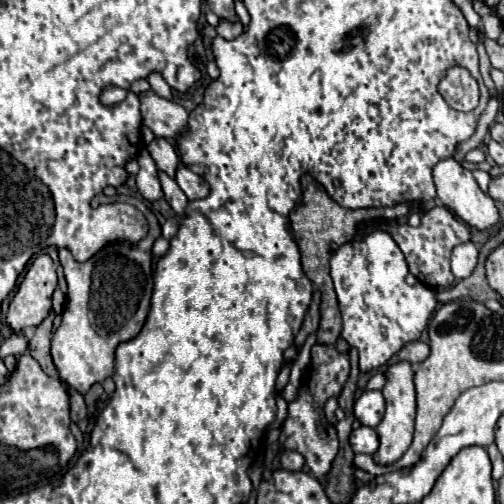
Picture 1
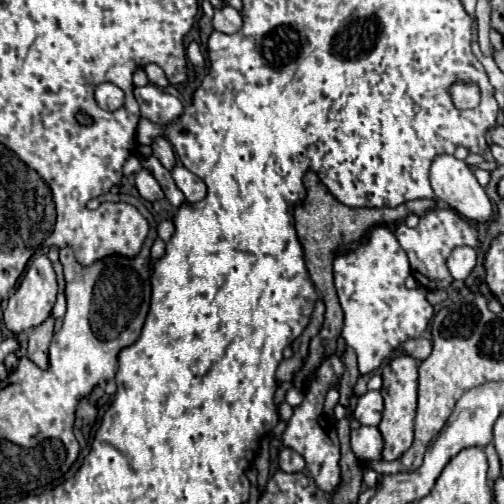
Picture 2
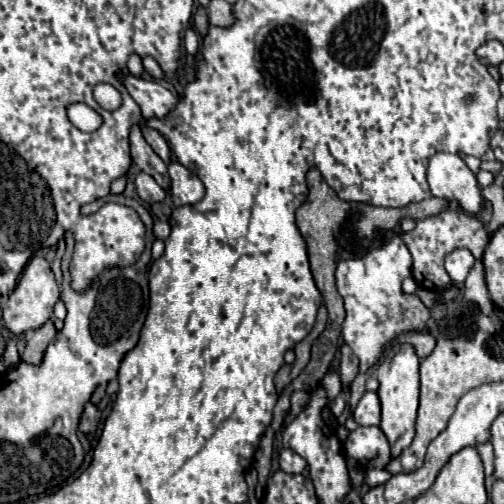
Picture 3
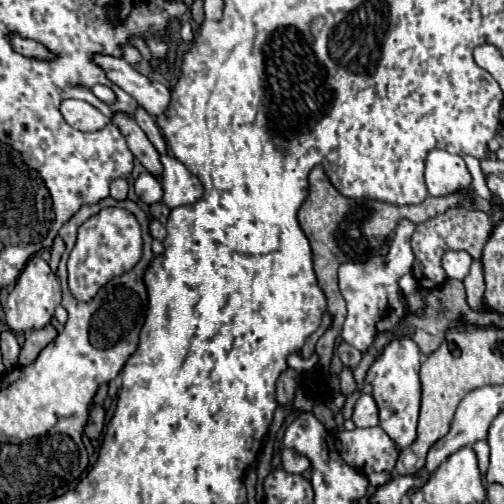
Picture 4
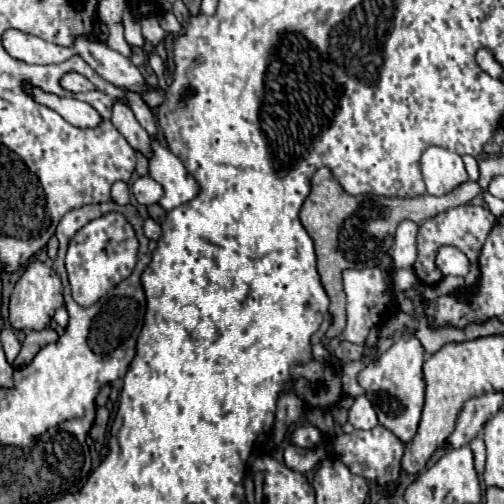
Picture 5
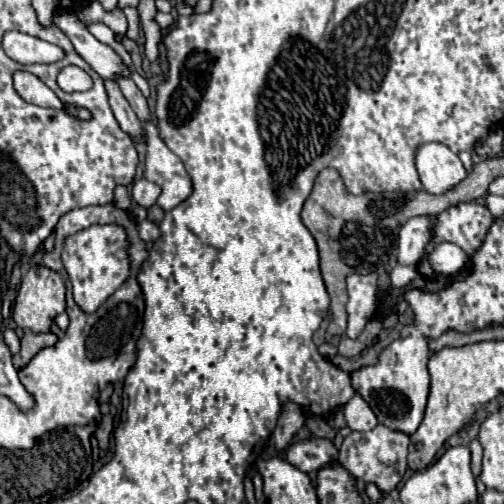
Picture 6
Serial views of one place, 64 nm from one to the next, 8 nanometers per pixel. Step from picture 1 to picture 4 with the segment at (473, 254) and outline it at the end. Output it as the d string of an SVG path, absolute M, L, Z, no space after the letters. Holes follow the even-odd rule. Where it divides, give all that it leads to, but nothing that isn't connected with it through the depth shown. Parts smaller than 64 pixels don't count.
M448 250L442 256L442 268L448 274L448 278L458 278L464 280L464 276L468 274L472 264L472 258L468 256L468 252L458 252L458 250Z

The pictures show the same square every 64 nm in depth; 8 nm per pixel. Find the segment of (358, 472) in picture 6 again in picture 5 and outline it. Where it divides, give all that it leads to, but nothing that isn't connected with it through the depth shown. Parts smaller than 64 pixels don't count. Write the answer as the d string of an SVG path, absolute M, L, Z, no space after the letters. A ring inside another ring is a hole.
M376 426L372 430L354 430L352 434L342 434L334 442L336 456L348 466L350 472L366 478L368 482L376 482L378 486L392 486L402 474L402 454L404 442L394 436L388 428Z

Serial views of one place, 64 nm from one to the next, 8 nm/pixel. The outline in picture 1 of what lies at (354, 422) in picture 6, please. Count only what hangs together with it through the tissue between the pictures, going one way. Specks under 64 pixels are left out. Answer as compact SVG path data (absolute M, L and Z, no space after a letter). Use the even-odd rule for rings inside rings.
M364 390L354 404L354 416L360 420L360 424L376 428L380 424L382 416L384 416L384 396L382 396L382 392Z

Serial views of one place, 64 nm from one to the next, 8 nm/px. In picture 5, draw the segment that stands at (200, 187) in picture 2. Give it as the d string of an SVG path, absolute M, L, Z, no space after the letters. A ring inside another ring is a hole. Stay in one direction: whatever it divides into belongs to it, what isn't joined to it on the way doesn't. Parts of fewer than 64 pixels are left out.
M150 138L150 142L152 156L148 160L148 176L164 188L164 196L158 204L164 210L172 210L180 204L190 202L198 194L196 180L188 174L180 158L172 154L162 142L156 138Z

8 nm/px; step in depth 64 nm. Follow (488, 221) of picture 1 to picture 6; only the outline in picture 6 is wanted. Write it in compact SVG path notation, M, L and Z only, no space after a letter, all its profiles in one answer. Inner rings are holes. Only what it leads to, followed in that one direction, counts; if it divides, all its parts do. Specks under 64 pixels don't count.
M428 142L416 150L416 168L424 190L442 194L466 178L460 158L444 144Z

